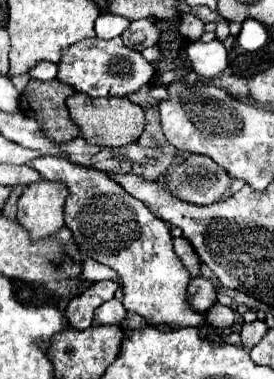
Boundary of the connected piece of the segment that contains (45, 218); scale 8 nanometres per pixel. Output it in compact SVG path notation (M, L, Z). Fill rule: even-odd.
M40 180L30 184L18 198L18 224L22 224L32 240L56 234L64 226L64 200L68 186L62 182Z

